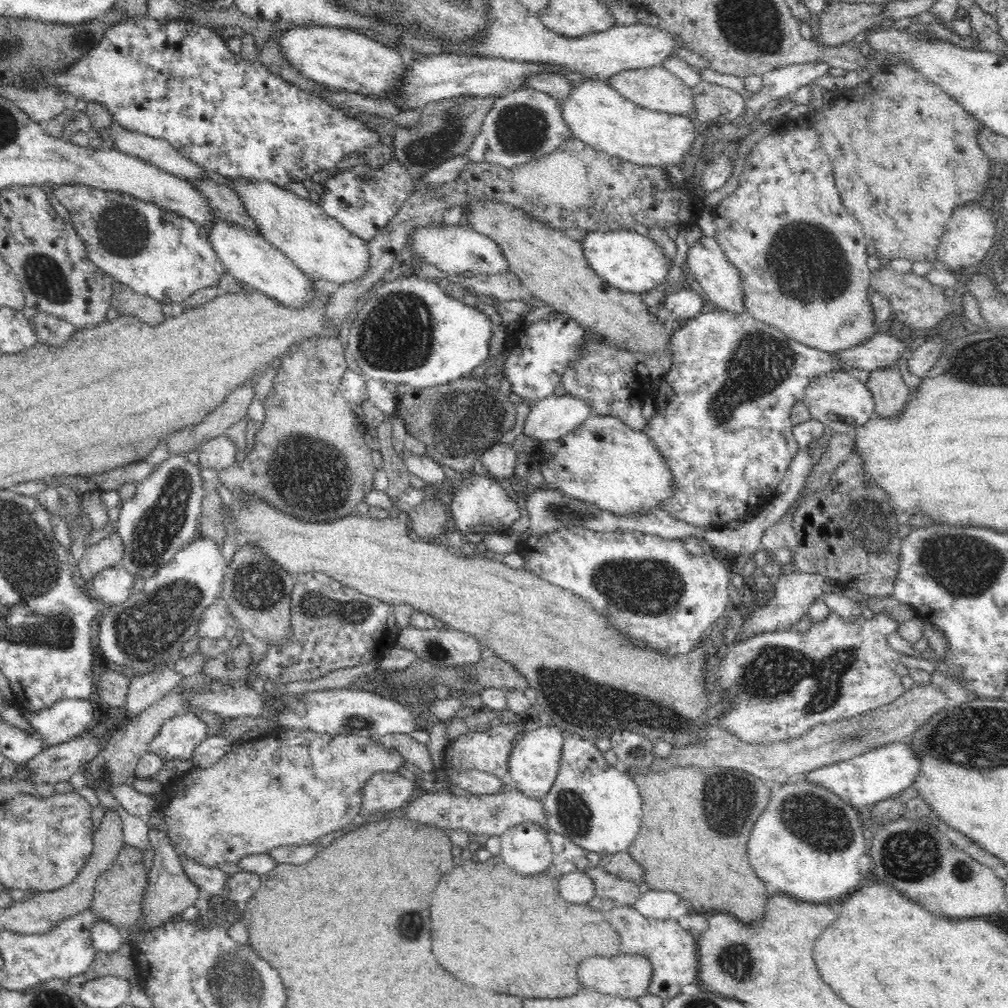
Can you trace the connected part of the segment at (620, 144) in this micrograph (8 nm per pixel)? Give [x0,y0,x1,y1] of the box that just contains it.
[560,79,696,169]

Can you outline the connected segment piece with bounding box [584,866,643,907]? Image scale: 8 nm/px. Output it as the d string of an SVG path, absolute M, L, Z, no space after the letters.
M589 866L584 872L593 880L595 896L614 900L618 906L632 907L643 891L634 881L614 876L599 866Z

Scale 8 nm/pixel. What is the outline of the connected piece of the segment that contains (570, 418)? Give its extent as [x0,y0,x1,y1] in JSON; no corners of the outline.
[523,394,592,442]

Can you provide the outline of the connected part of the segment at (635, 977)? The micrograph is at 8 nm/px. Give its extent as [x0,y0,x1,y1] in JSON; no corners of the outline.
[578,953,653,999]

